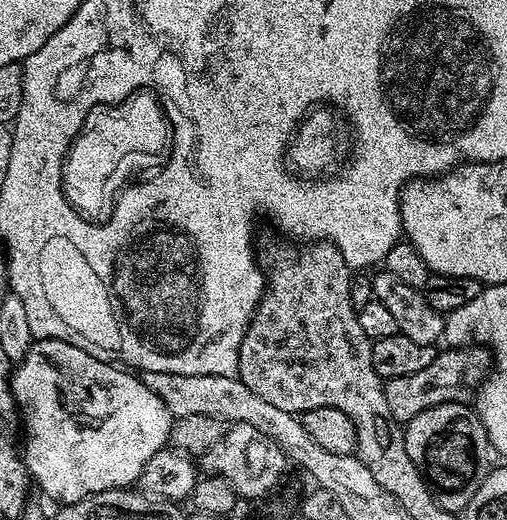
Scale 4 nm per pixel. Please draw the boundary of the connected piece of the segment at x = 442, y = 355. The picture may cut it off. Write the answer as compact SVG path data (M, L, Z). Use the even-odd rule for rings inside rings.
M481 346L472 347L470 350L438 351L431 366L426 366L424 370L403 378L384 381L387 406L391 406L391 414L397 423L404 426L411 418L415 418L415 414L423 414L423 410L431 410L431 406L458 403L468 394L469 388L471 392L480 385L490 367L490 353Z

